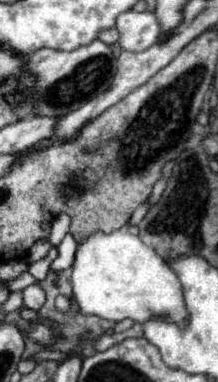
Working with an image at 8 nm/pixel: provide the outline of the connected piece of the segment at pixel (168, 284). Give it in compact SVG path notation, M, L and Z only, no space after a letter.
M125 229L109 235L95 233L79 243L71 283L73 299L85 315L97 315L109 321L133 319L135 323L163 319L181 329L189 323L183 287L175 271L155 253L153 247L147 247L137 235L131 235Z

